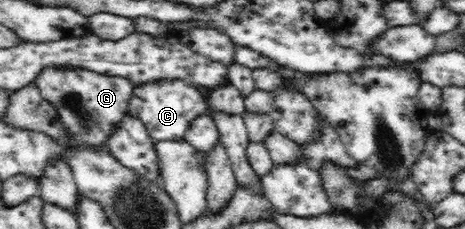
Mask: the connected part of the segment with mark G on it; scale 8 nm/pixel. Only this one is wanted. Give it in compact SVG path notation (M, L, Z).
M46 67L34 82L40 95L56 108L59 122L73 143L93 149L105 147L118 123L129 113L128 101L134 89L129 79L110 77L81 67Z

